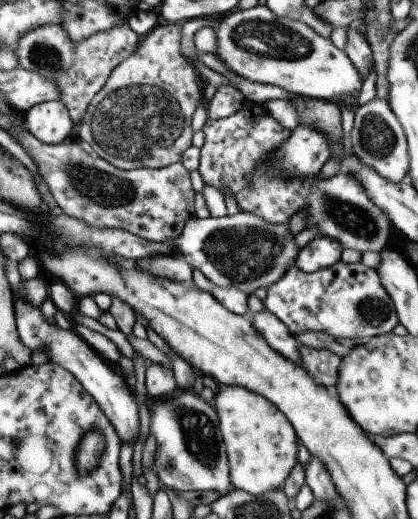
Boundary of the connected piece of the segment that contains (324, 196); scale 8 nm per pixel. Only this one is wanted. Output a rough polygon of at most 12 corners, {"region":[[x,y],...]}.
{"region":[[248,104],[207,117],[198,172],[241,212],[377,253],[395,230],[349,173],[267,169],[293,130]]}

